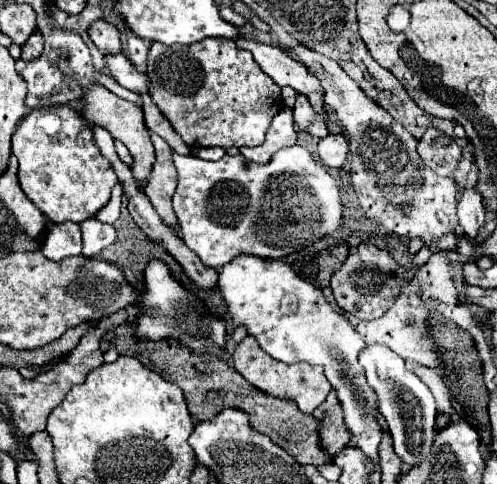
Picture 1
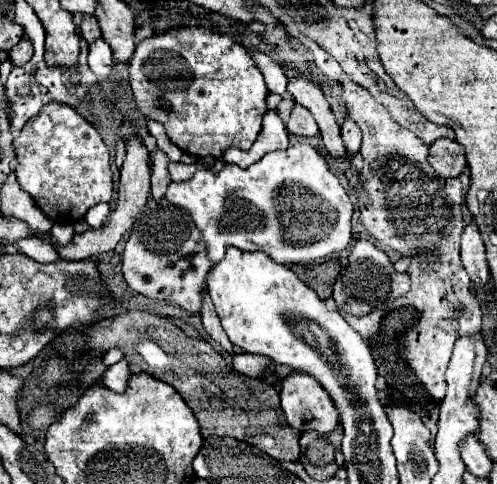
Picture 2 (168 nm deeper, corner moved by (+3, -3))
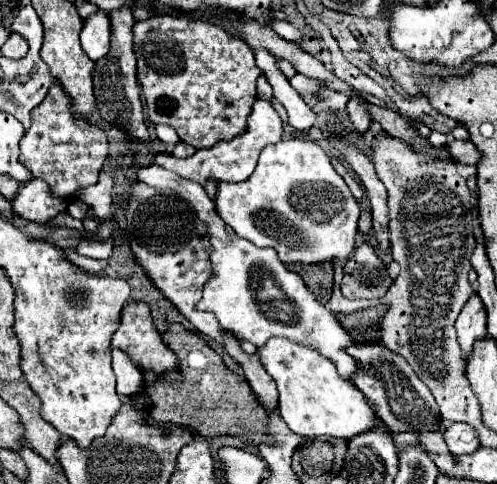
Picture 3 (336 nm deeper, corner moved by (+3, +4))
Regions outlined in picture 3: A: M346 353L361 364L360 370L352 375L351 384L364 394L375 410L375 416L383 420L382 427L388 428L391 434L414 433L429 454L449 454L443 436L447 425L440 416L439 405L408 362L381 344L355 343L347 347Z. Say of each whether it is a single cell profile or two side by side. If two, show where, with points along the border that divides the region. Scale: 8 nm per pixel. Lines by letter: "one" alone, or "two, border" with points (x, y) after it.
A: one

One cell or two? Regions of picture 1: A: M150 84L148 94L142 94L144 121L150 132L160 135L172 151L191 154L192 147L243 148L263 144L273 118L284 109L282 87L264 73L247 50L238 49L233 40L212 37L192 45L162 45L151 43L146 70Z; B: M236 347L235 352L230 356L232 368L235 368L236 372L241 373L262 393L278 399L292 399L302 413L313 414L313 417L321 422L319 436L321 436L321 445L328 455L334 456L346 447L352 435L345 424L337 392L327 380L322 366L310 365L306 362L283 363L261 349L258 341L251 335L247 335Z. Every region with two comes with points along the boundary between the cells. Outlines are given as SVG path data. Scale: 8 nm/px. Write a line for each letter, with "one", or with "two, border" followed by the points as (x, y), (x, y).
A: two, border (149, 94), (172, 128), (191, 148)
B: two, border (331, 387), (323, 400), (313, 413)

